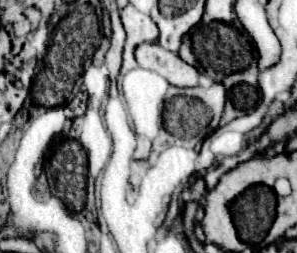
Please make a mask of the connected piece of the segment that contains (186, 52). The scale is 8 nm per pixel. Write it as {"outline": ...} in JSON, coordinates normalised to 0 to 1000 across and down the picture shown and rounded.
{"outline":[[[640,130],[616,146],[616,162],[603,194],[603,221],[636,257],[650,257],[660,265],[670,265],[673,257],[650,209]]]}

